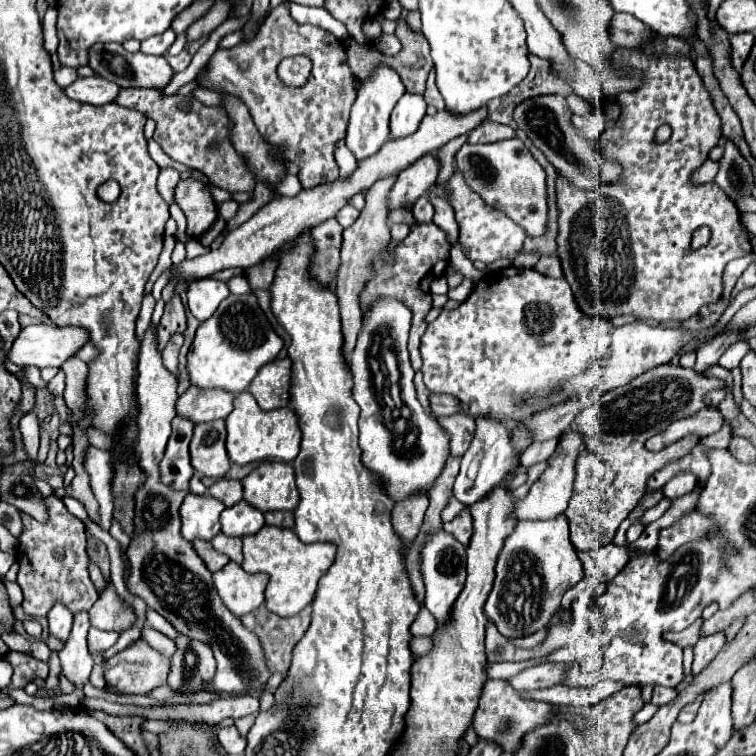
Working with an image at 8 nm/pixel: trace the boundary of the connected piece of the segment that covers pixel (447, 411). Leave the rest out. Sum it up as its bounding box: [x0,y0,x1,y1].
[430,395,460,417]

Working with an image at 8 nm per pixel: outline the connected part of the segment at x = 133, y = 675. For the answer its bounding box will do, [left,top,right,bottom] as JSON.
[104,639,170,695]

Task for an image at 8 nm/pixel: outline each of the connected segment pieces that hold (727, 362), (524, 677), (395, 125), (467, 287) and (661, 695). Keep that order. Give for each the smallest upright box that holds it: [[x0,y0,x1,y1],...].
[[718,343,750,371],[508,663,564,691],[390,93,426,139],[447,279,476,303],[652,687,676,705]]

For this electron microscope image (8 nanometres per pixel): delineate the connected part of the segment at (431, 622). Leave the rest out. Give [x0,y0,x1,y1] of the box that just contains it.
[410,607,438,637]

